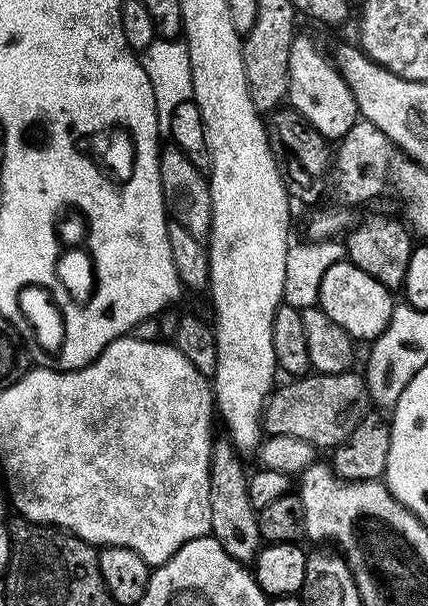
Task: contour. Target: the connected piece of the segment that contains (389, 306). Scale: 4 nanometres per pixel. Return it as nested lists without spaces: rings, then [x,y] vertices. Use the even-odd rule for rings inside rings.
[[[343,259],[325,271],[320,284],[317,307],[329,314],[329,318],[333,318],[333,322],[337,322],[341,330],[349,333],[352,340],[372,342],[389,326],[397,303],[396,297],[391,296],[394,296],[392,289],[377,282],[377,278],[370,274],[365,274],[365,270],[361,270],[350,260]]]

